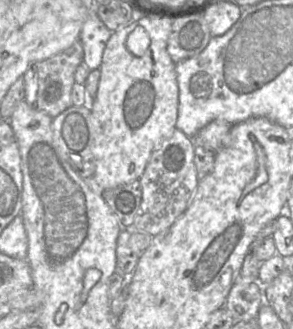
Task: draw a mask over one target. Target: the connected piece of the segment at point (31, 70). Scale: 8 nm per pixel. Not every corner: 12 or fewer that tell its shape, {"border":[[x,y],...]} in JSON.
{"border":[[83,47],[31,65],[25,99],[55,118],[72,106]]}

